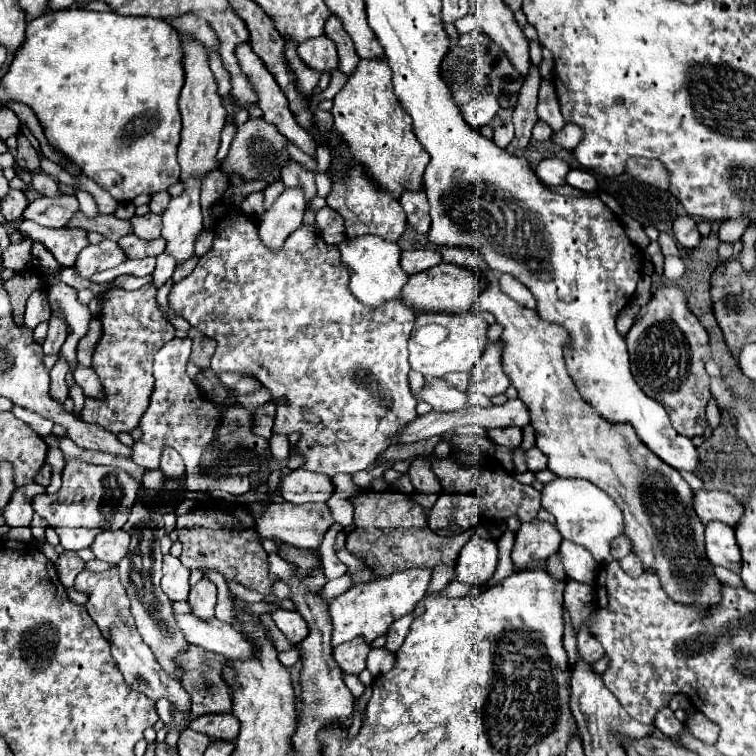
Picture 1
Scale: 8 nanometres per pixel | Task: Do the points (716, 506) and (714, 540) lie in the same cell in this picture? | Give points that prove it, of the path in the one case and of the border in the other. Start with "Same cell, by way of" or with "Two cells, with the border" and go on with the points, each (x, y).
Two cells, with the border (705, 525), (707, 523), (710, 523), (711, 521), (720, 521), (734, 528)

